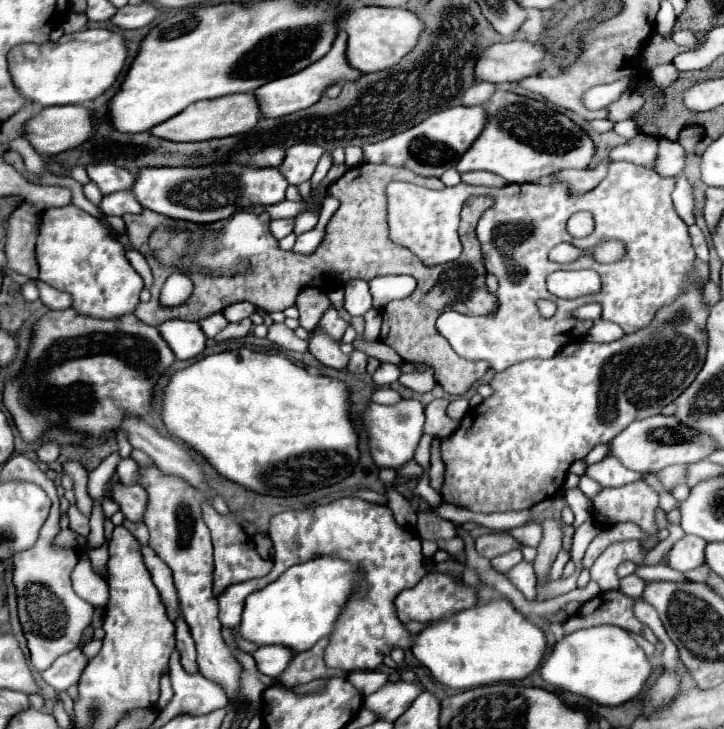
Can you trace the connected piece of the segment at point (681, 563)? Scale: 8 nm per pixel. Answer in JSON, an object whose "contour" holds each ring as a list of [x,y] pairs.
{"contour":[[[684,535],[670,549],[666,565],[670,565],[672,569],[676,569],[680,573],[696,569],[704,563],[704,547],[706,547],[704,539],[700,539],[696,535]]]}

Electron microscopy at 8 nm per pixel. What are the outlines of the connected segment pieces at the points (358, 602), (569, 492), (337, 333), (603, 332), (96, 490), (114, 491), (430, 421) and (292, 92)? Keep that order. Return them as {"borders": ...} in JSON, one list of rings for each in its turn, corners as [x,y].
{"borders":[[[[346,497],[316,509],[278,513],[270,521],[268,535],[272,537],[276,549],[272,571],[262,579],[236,583],[218,593],[220,623],[224,627],[232,629],[240,623],[244,601],[250,593],[264,589],[292,565],[304,563],[314,557],[330,555],[360,565],[364,569],[364,579],[358,593],[344,607],[344,613],[334,629],[336,633],[330,635],[330,643],[324,653],[324,663],[330,669],[344,669],[346,673],[356,669],[376,669],[382,665],[384,655],[388,655],[392,649],[412,647],[414,637],[396,617],[392,601],[400,591],[414,587],[424,577],[424,555],[420,539],[410,529],[400,527],[388,507]]],[[[566,489],[566,495],[564,495],[568,507],[574,511],[574,527],[580,527],[586,519],[590,519],[592,515],[592,501],[580,491],[580,489]]],[[[330,307],[330,309],[322,315],[322,319],[320,319],[318,325],[320,325],[328,335],[332,335],[336,341],[342,339],[344,331],[346,331],[346,327],[348,327],[348,323],[338,315],[338,311],[336,311],[334,307]]],[[[596,319],[584,339],[592,341],[592,343],[612,343],[612,341],[620,339],[622,335],[624,335],[624,331],[620,329],[620,325],[604,321],[604,319]]],[[[114,451],[88,475],[88,493],[94,499],[102,499],[104,497],[104,487],[110,483],[118,461],[120,461],[120,455],[118,455],[118,451]]],[[[114,483],[110,487],[110,497],[114,503],[120,505],[120,511],[126,515],[128,521],[142,521],[142,513],[144,513],[148,495],[140,485]]],[[[436,399],[436,401],[432,401],[426,407],[426,425],[424,425],[424,431],[428,435],[444,439],[444,437],[448,437],[448,435],[452,435],[456,431],[458,421],[450,419],[446,415],[446,407],[448,407],[446,399]]],[[[340,31],[338,37],[336,37],[336,41],[334,41],[334,45],[332,45],[332,49],[320,61],[308,65],[306,69],[302,69],[302,71],[298,71],[294,75],[274,79],[274,81],[262,85],[260,89],[256,89],[256,97],[260,101],[262,115],[264,117],[282,117],[282,115],[288,115],[288,113],[296,113],[300,109],[308,109],[316,101],[320,101],[320,97],[324,95],[324,91],[330,85],[342,83],[342,81],[356,81],[356,77],[362,77],[362,73],[358,69],[352,69],[348,65],[346,41],[348,41],[348,35],[344,31]]]]}

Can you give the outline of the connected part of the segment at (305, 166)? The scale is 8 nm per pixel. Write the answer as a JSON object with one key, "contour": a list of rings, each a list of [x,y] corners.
{"contour":[[[312,143],[292,145],[286,151],[280,171],[290,185],[302,185],[304,181],[308,181],[312,177],[322,153],[324,153],[324,149],[320,145],[312,145]]]}

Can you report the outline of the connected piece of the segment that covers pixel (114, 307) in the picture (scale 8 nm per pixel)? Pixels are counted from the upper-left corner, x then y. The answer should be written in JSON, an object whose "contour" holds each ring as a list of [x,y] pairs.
{"contour":[[[74,205],[46,209],[42,213],[36,241],[36,259],[40,267],[38,279],[58,291],[70,293],[72,307],[80,311],[80,315],[112,319],[134,313],[140,291],[144,289],[144,281],[130,265],[118,235],[100,219]]]}

